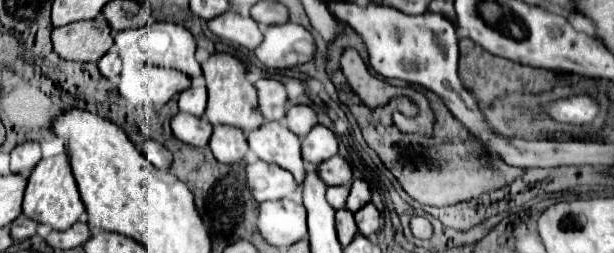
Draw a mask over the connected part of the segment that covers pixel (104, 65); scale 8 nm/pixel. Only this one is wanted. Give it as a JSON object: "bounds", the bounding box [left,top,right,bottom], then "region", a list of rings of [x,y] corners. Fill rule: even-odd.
{"bounds":[97,50,121,80],"region":[[[109,50],[109,52],[97,62],[97,66],[99,66],[99,72],[101,72],[105,78],[113,80],[113,78],[117,78],[119,72],[121,72],[121,58],[119,58],[119,54],[117,54],[115,50]]]}

